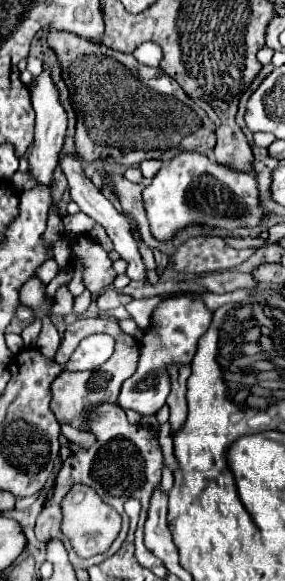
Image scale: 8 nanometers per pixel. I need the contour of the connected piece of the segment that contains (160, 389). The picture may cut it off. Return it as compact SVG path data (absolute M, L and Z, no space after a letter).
M199 293L195 297L171 297L167 301L161 301L157 305L157 311L153 313L153 325L145 331L145 337L139 341L141 347L141 359L137 371L123 383L123 389L119 393L117 405L125 411L131 409L139 413L141 417L155 415L169 395L169 375L165 371L167 363L191 363L199 337L207 331L211 323L211 313L205 309Z

